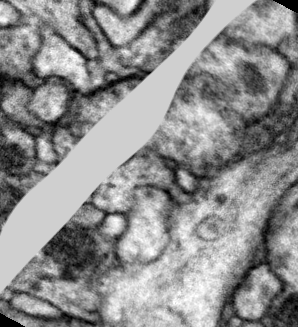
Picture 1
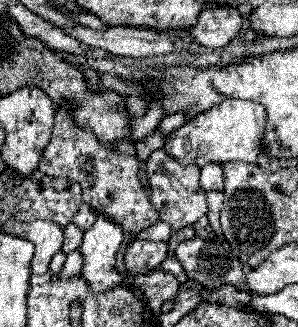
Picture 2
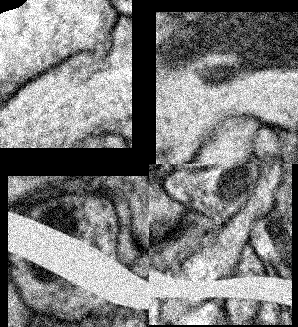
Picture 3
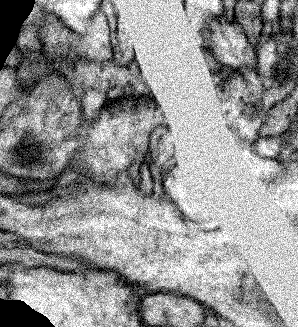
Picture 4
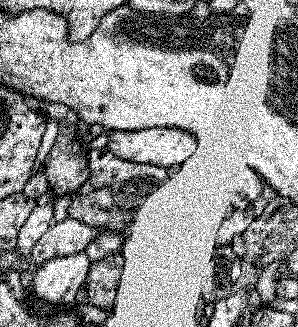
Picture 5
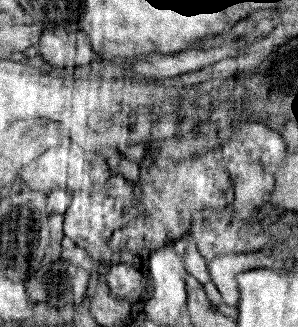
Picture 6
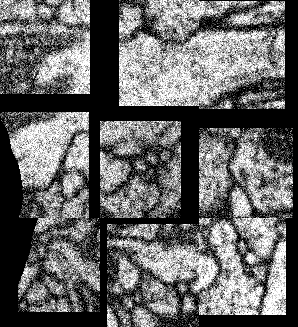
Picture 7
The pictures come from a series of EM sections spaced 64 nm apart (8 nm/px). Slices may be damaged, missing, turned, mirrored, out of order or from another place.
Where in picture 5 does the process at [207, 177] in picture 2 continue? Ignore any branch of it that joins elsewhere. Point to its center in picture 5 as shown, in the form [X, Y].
[249, 184]

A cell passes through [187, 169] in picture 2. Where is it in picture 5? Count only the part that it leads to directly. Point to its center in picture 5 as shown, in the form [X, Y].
[138, 185]

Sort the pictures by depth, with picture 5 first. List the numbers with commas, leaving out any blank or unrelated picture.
5, 3, 7, 4, 1, 6, 2

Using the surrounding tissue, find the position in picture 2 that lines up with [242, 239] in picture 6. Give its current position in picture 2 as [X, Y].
[28, 208]

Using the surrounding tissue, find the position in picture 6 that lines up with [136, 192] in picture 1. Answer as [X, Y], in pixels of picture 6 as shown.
[95, 200]

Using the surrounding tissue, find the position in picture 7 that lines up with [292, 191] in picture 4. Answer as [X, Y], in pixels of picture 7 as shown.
[39, 143]

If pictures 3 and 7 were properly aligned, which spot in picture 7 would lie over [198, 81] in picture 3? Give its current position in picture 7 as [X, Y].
[80, 71]

